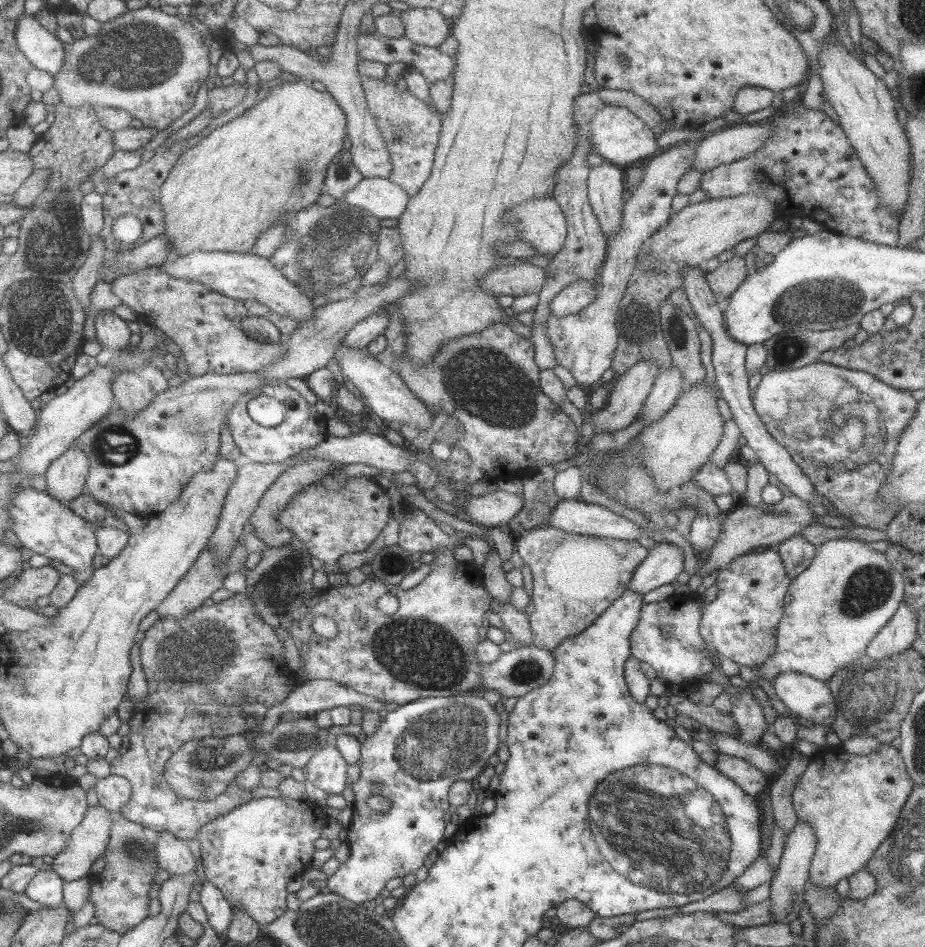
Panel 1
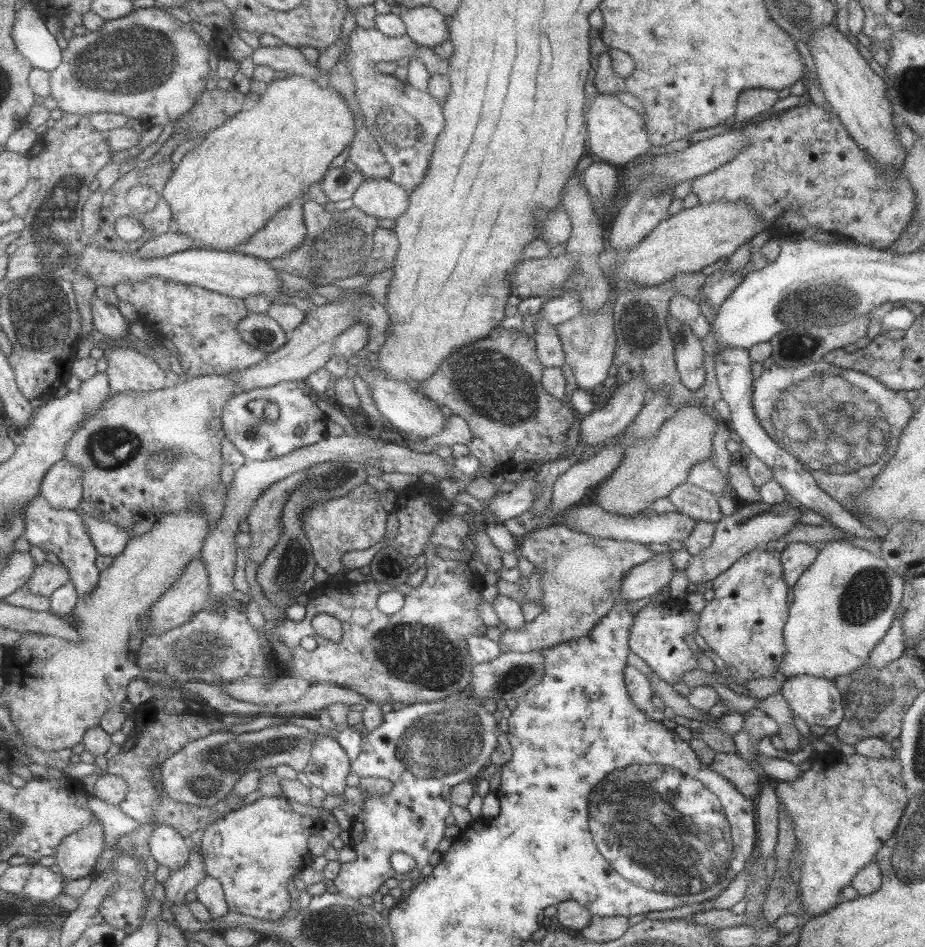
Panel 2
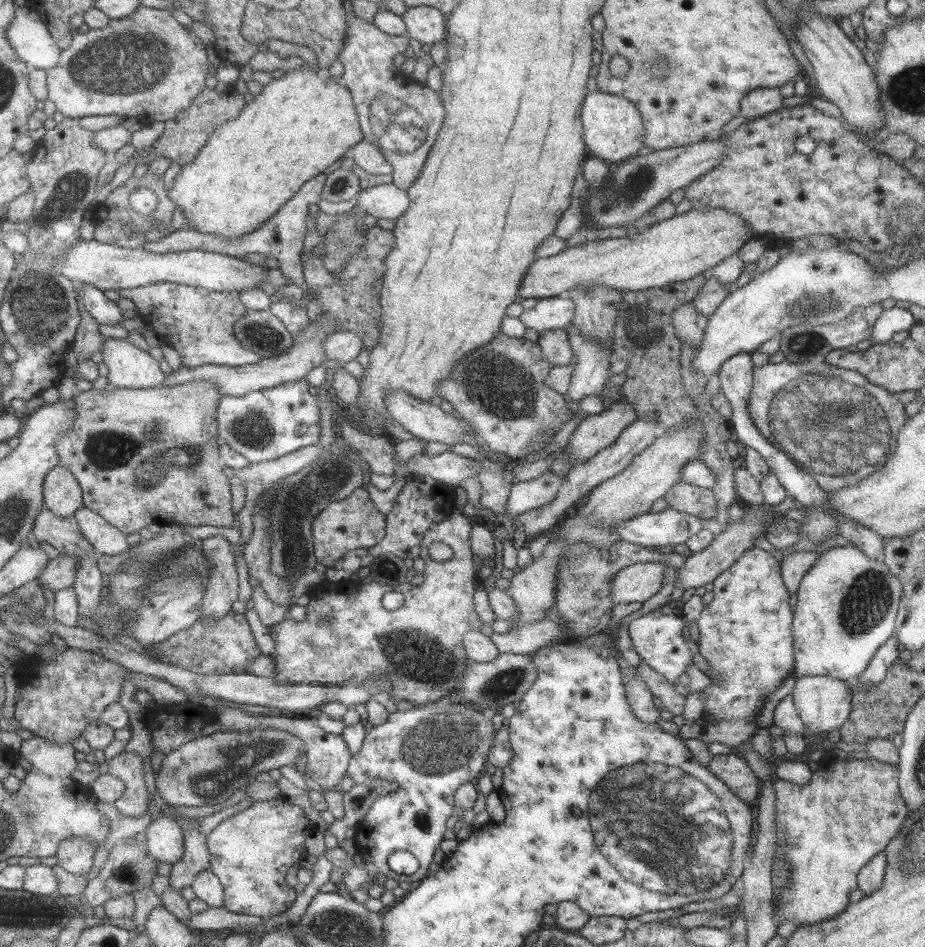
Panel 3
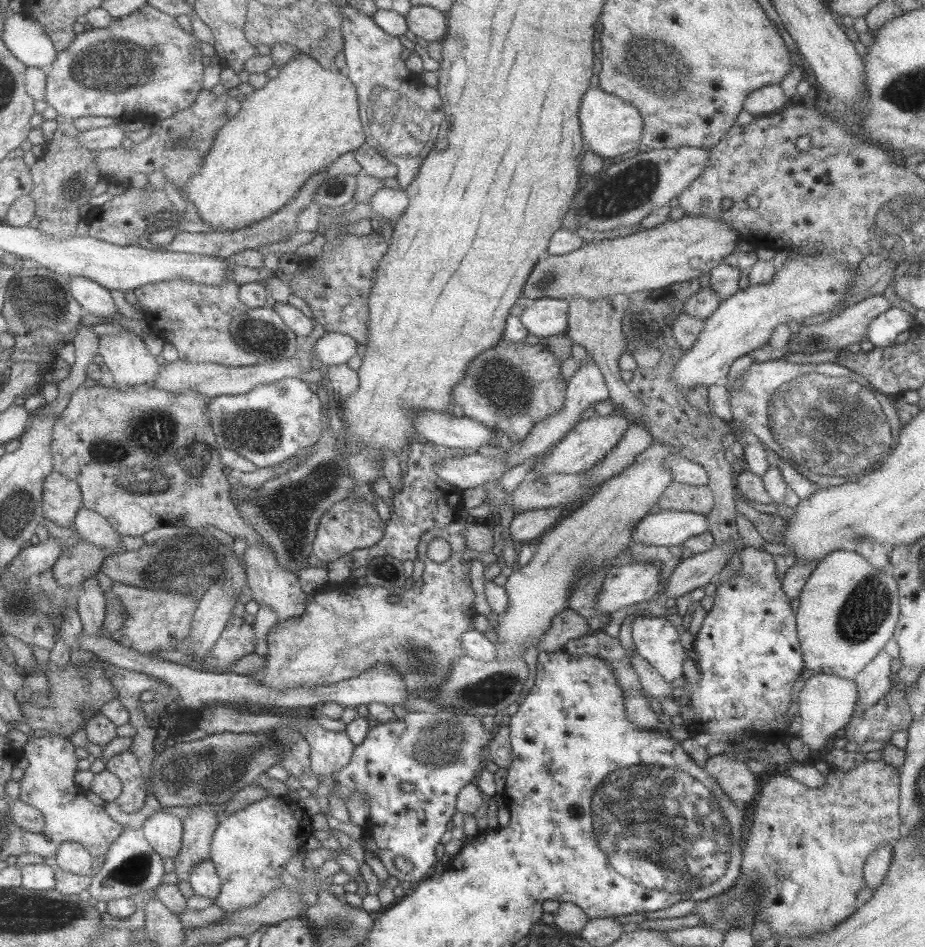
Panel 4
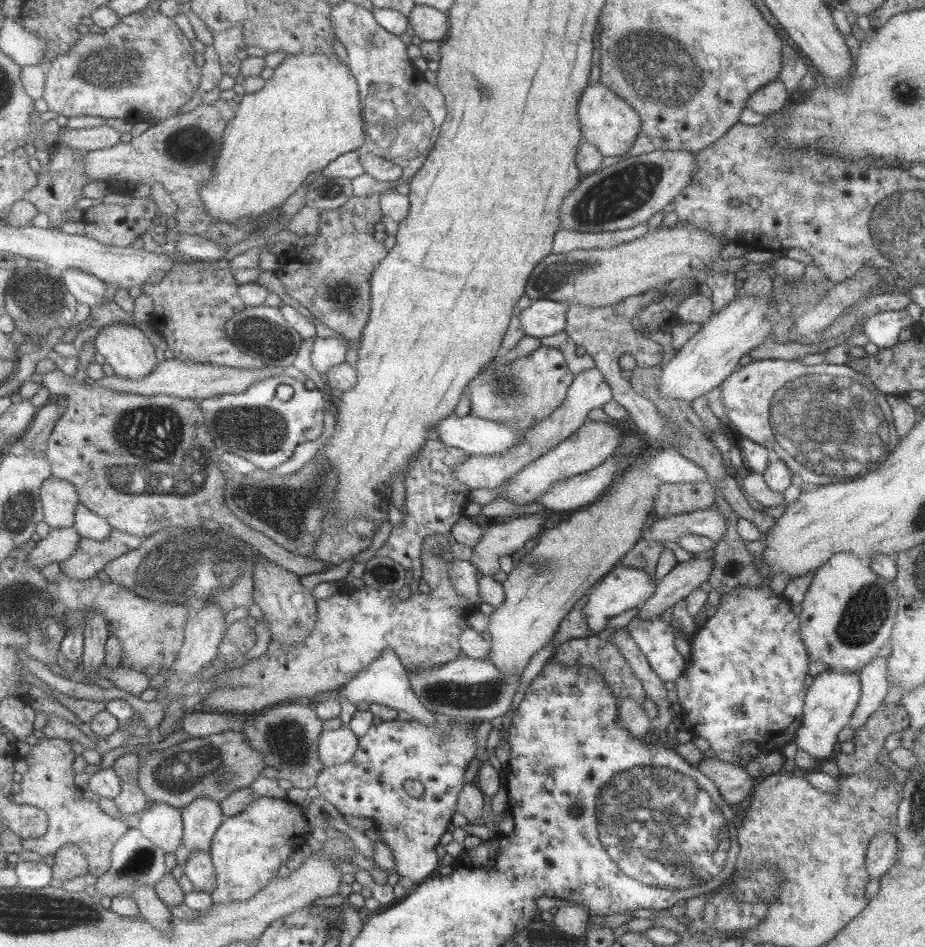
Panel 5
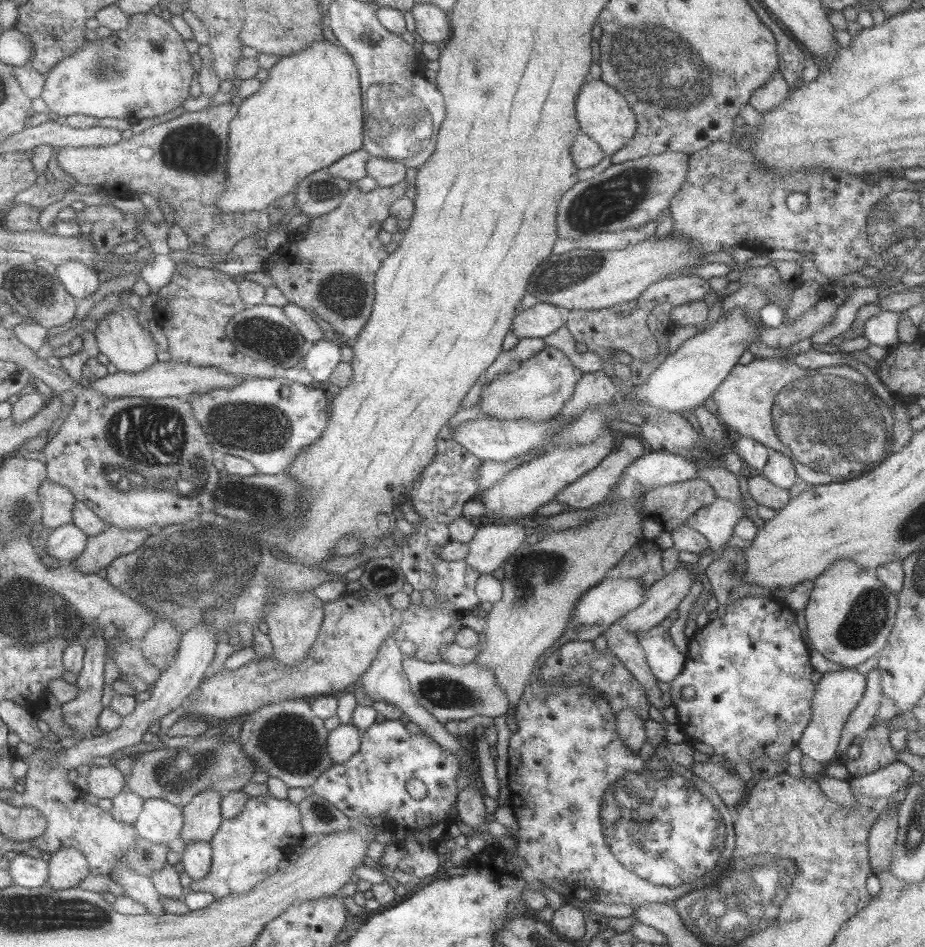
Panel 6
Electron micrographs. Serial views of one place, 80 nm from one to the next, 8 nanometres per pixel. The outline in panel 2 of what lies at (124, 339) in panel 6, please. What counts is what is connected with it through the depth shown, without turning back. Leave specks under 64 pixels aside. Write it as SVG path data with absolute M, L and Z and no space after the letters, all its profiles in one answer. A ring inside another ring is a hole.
M125 344L123 346L106 346L105 357L109 360L109 369L107 370L110 377L110 386L115 395L129 393L149 393L163 389L165 384L165 374L155 362L143 358L141 354L132 346Z

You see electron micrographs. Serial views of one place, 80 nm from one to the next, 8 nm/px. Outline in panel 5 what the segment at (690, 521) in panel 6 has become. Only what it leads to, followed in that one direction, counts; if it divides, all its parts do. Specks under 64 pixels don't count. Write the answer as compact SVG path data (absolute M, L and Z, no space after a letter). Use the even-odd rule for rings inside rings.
M711 507L669 516L655 516L647 529L647 536L655 542L667 540L676 543L686 534L699 534L710 538L715 544L724 533L724 528L724 518Z

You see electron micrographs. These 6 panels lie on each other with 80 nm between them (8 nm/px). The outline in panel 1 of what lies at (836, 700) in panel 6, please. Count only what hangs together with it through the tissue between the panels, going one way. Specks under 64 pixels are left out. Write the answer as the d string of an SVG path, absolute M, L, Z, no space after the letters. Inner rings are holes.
M785 671L772 678L772 686L777 698L791 712L814 724L831 726L836 708L825 681Z

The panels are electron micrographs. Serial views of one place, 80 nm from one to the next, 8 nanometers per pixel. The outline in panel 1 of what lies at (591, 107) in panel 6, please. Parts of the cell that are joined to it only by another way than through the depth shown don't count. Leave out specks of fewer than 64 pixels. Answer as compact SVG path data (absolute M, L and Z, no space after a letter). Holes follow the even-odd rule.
M615 104L602 106L601 110L590 118L588 127L594 153L601 156L605 162L617 167L628 167L632 162L660 151L656 141L657 134L627 107Z

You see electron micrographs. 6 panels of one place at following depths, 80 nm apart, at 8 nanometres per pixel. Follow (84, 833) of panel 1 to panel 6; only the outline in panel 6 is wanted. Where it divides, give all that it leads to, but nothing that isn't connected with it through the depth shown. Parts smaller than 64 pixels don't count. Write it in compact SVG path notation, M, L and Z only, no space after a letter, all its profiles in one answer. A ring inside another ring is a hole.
M63 848L52 854L49 861L50 880L47 886L55 890L67 890L81 886L90 876L89 860L77 848Z

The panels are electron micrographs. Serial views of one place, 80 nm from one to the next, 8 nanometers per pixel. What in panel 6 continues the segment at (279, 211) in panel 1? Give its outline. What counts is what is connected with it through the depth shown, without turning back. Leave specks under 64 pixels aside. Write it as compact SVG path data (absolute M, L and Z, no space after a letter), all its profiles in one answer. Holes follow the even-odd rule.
M320 40L300 52L280 57L268 70L268 77L259 90L236 103L238 109L230 120L227 133L226 183L214 198L214 206L223 212L250 214L264 210L272 202L292 193L306 176L324 170L339 157L362 148L363 111L357 69L344 49L329 41Z

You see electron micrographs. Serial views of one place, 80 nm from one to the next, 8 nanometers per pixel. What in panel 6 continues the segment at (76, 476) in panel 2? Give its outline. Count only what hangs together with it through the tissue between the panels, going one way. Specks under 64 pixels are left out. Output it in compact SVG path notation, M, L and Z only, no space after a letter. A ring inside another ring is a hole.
M48 478L43 481L40 496L43 504L44 528L52 531L64 524L74 523L73 509L78 500L64 484Z

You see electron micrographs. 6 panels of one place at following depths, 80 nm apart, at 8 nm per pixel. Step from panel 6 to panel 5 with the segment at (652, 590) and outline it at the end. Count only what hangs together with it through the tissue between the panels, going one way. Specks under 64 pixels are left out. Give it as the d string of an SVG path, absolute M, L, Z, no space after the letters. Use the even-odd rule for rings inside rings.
M702 555L676 563L667 574L656 583L653 594L643 602L639 609L639 617L635 619L651 620L661 614L666 608L684 599L692 590L706 587L706 580L714 567L713 558Z

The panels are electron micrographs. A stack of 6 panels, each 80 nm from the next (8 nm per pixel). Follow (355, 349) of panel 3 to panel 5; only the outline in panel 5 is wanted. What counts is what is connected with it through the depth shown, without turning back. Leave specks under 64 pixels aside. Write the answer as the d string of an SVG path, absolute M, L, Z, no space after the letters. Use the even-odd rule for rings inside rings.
M316 337L314 338L313 344L311 345L311 354L309 356L309 360L311 360L311 366L317 372L317 374L321 375L323 380L325 378L323 375L327 370L331 367L339 365L344 362L345 353L347 352L347 343L343 340L339 340L339 338L332 338L332 337Z

